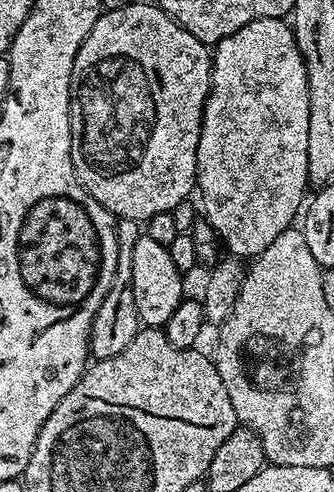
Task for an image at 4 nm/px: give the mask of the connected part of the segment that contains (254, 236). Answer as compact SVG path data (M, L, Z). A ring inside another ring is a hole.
M256 18L248 22L248 26L240 26L236 34L228 34L219 44L213 45L210 61L210 93L202 111L200 126L200 142L196 150L196 166L198 167L197 191L202 191L202 208L204 219L216 230L219 241L224 245L231 257L253 258L275 240L276 234L291 227L295 223L294 215L303 207L302 195L308 189L308 78L306 67L302 61L300 50L296 46L294 29L282 18Z

